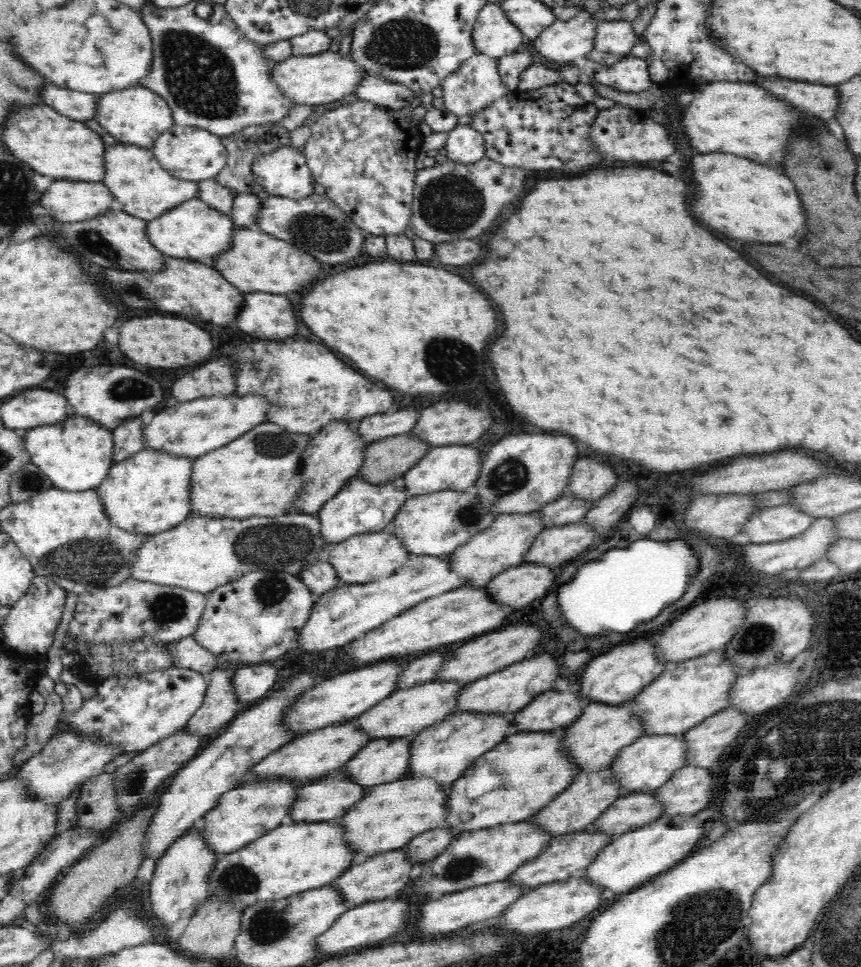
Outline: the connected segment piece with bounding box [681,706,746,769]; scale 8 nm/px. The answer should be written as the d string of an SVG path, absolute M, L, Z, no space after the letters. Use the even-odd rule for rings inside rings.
M728 706L686 730L681 734L685 746L684 766L709 769L744 724L746 717Z

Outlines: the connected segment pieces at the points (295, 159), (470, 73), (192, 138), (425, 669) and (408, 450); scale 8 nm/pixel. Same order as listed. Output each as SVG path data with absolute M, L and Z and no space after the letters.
M280 147L262 155L254 162L253 171L256 180L271 195L300 199L314 194L315 178L310 174L302 148Z
M476 53L472 58L465 60L454 74L445 78L442 87L445 108L458 116L468 116L468 114L476 116L485 108L490 108L495 102L515 92L506 86L500 72L498 58L482 53Z
M174 125L173 129L158 138L152 149L166 170L178 178L194 181L214 178L227 165L226 158L229 157L224 138L190 126Z
M434 653L432 656L422 656L422 658L405 661L403 668L398 672L395 691L423 686L434 679L434 674L438 666L442 664L442 656Z
M408 433L390 436L365 447L355 476L371 486L399 484L403 474L426 454L428 448Z

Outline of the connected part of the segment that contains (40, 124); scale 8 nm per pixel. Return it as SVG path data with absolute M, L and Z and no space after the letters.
M51 106L34 110L19 110L3 132L5 142L13 153L27 162L36 172L58 180L103 183L108 169L104 140L85 123L72 120Z

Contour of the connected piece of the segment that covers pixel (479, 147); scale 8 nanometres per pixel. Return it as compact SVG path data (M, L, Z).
M459 124L452 132L446 145L448 158L466 164L475 163L486 157L486 139L481 130L476 130L471 124Z

